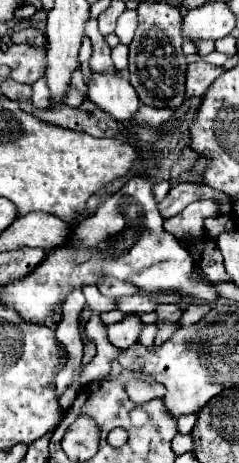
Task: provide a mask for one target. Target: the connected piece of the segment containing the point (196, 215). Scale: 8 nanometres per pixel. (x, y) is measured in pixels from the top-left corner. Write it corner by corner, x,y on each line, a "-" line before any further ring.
198,200
192,202
186,210
166,220
166,230
172,232
178,240
202,240
204,220
220,216
220,204
216,200

